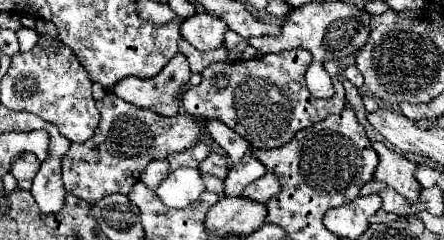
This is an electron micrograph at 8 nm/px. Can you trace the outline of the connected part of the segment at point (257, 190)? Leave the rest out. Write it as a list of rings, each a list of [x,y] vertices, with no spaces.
[[[266,173],[264,177],[256,179],[254,183],[250,183],[244,191],[242,197],[256,201],[256,203],[266,203],[270,197],[274,197],[280,191],[280,183],[272,173]]]

